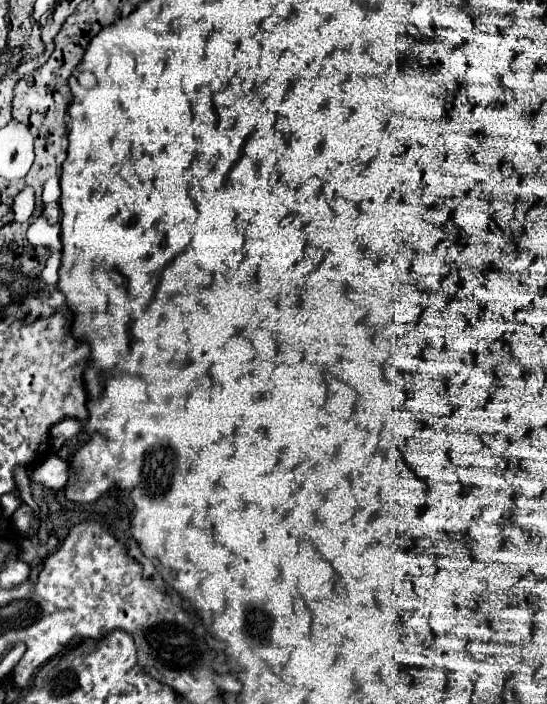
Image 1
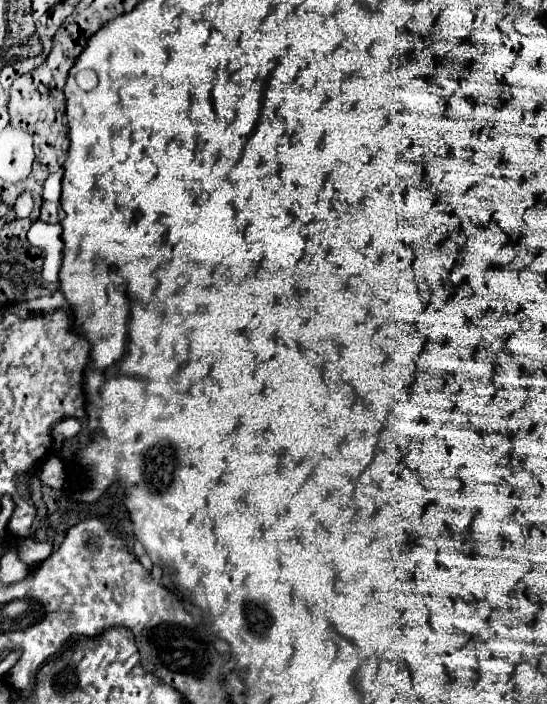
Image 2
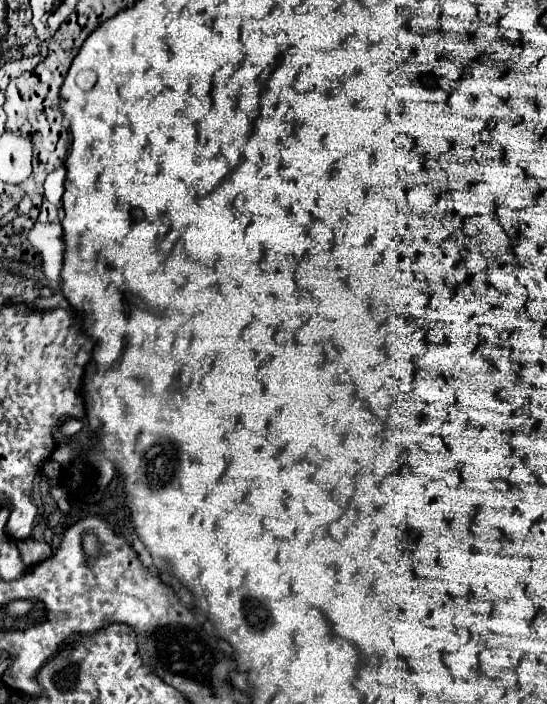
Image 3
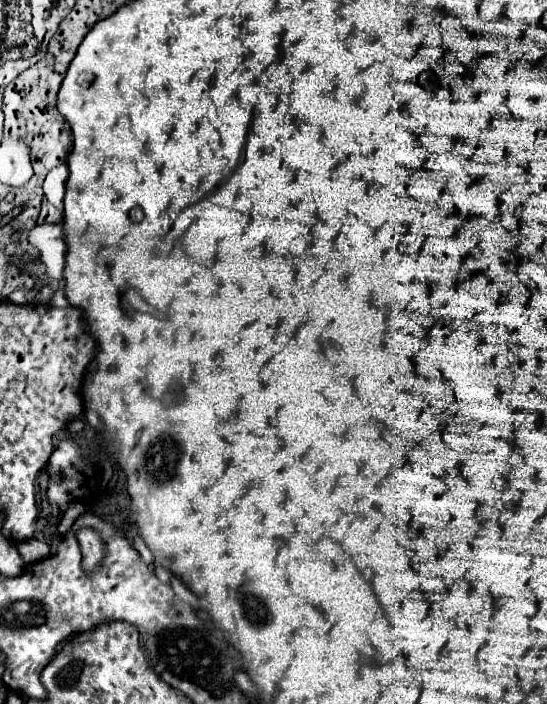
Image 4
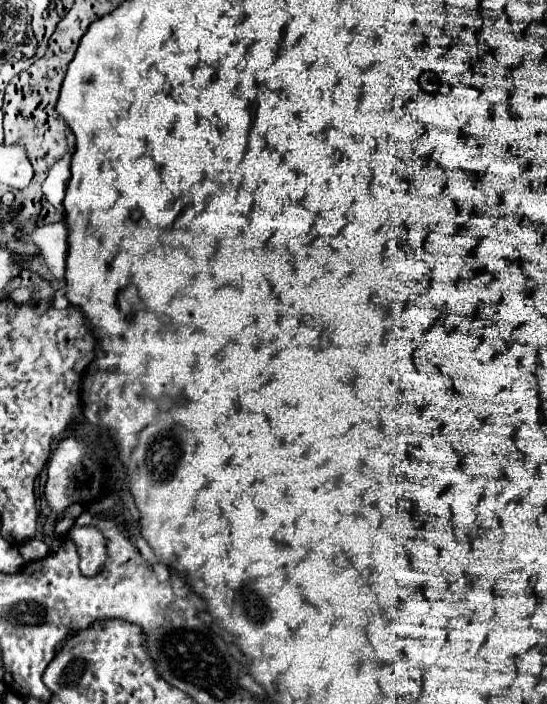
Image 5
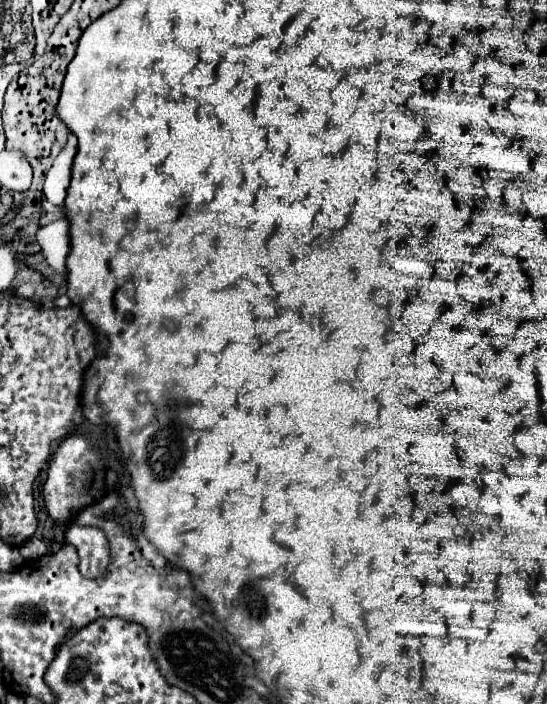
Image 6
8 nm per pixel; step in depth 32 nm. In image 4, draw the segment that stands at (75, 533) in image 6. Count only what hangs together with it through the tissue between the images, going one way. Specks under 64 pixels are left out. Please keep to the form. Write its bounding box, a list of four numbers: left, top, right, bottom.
[78,528,104,570]

